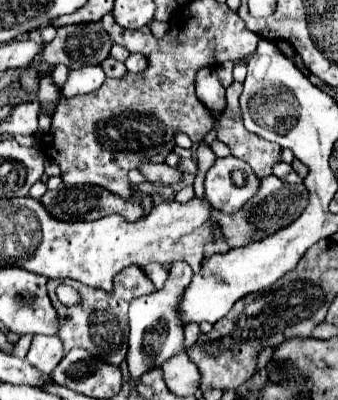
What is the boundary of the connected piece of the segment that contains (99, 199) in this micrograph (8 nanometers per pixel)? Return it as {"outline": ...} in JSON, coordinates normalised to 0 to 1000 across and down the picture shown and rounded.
{"outline":[[[172,463],[154,478],[136,478],[136,488],[118,498],[130,508],[130,518],[142,523],[142,533],[154,543],[172,543],[183,553],[278,553],[331,533],[349,533],[361,543],[373,543],[379,553],[402,553],[426,538],[426,528],[414,523],[414,503],[402,503],[402,493],[391,493],[391,503],[367,503],[361,493],[343,493],[343,483],[320,483],[320,473],[290,468],[290,463]]]}

